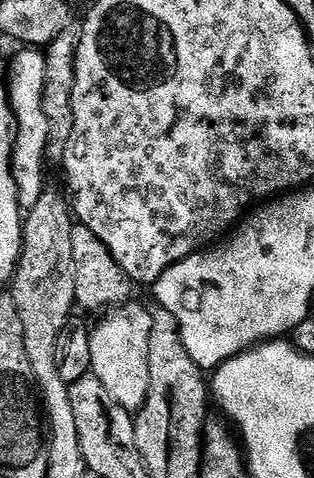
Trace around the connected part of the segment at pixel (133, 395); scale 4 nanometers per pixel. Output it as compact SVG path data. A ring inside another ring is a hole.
M127 301L117 307L111 307L97 324L93 324L92 337L92 365L91 372L124 405L124 409L131 413L141 411L146 404L150 389L150 365L148 349L152 341L152 317L150 307Z

